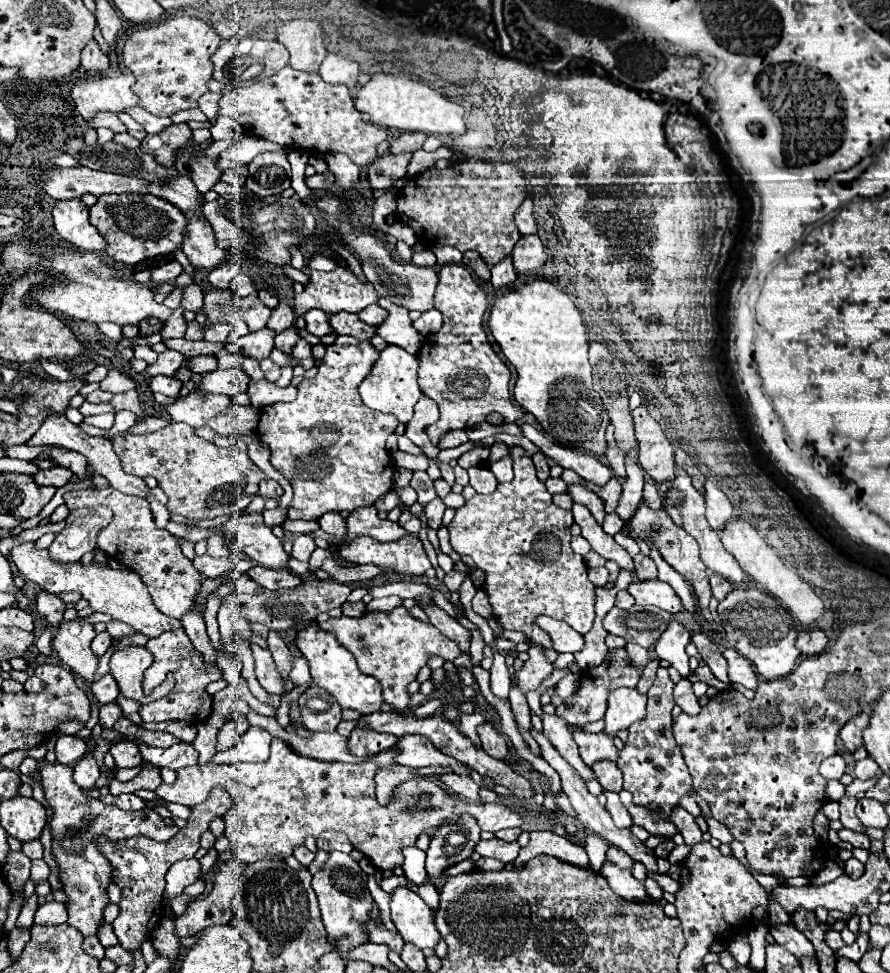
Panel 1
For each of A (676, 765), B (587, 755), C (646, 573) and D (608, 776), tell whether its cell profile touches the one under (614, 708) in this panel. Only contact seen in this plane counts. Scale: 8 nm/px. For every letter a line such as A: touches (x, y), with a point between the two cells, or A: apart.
A: touches (645, 712)
B: touches (607, 735)
C: apart
D: apart

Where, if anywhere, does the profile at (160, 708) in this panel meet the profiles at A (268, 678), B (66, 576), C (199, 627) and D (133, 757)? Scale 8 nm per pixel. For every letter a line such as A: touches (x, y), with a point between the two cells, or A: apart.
A: apart
B: touches (165, 632)
C: touches (196, 649)
D: apart

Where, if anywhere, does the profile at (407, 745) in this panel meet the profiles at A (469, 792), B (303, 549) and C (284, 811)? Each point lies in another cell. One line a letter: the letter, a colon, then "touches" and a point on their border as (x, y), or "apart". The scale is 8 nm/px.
A: touches (460, 775)
B: apart
C: touches (397, 754)

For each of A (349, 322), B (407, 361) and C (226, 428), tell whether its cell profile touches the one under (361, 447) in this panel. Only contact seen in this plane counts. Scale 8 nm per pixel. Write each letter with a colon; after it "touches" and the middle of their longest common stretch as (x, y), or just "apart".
A: touches (354, 337)
B: touches (364, 403)
C: touches (258, 420)

